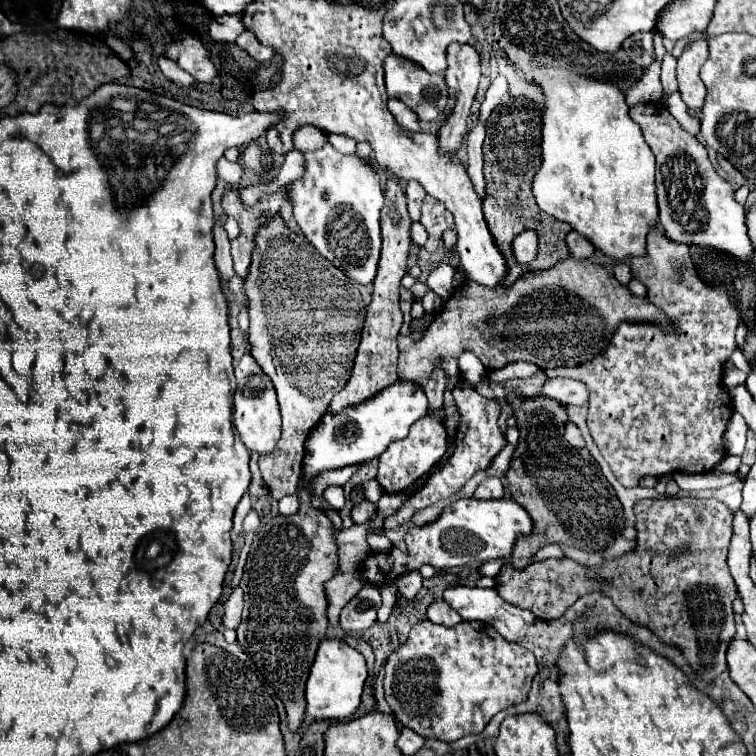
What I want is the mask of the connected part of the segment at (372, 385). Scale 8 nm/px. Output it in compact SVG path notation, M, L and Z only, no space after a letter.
M390 178L386 182L384 208L382 208L382 256L378 262L378 274L374 278L372 302L366 310L366 322L362 328L362 342L360 342L354 370L352 370L348 384L330 402L330 408L328 408L330 414L340 412L340 408L362 404L398 380L398 376L396 376L396 360L398 360L396 338L398 338L398 332L402 326L402 312L398 306L398 302L400 302L398 290L400 290L400 280L406 274L408 246L412 242L410 240L410 224L412 224L412 220L406 210L404 188L396 178Z

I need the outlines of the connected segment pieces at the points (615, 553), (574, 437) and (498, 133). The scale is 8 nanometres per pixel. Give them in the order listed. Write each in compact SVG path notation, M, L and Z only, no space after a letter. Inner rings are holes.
M616 536L614 538L614 542L608 546L608 550L604 550L602 552L602 556L606 558L606 560L614 560L614 558L618 558L620 554L624 554L624 552L630 552L630 548L634 546L634 542L626 542L622 536Z
M566 422L564 438L566 438L572 446L576 446L576 448L582 448L582 446L584 446L584 438L582 438L582 434L580 434L580 430L578 430L578 426L576 426L574 422Z
M538 90L530 92L530 100L508 100L502 108L494 108L488 124L486 124L486 140L484 140L484 178L486 178L486 196L482 200L482 210L488 222L488 228L508 260L508 276L504 286L514 284L528 270L548 270L560 260L568 258L568 248L564 244L564 236L572 230L568 224L548 216L534 204L534 194L530 184L534 182L534 172L540 168L540 144L542 144L542 108L544 96ZM532 228L538 232L538 258L530 264L530 268L522 268L514 262L510 242L516 234Z

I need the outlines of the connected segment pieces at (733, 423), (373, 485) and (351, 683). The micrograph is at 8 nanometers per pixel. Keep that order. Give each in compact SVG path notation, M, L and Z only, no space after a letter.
M732 414L730 422L728 422L728 428L724 432L724 448L726 448L726 454L734 454L734 456L742 456L744 452L744 444L746 444L746 422L740 414Z
M372 478L372 480L368 480L368 482L364 484L364 494L366 494L366 500L370 500L370 502L378 502L380 496L382 496L384 492L382 492L378 480Z
M322 640L306 682L306 714L312 718L350 718L360 706L366 676L366 660L356 648L342 640Z

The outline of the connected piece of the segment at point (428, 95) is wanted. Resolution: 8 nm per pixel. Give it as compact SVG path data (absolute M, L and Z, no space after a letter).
M390 54L384 60L384 76L386 76L388 96L404 102L418 116L418 120L430 122L430 120L438 120L438 116L444 114L446 104L448 104L448 86L442 74L430 74L420 64L414 64L412 60Z

